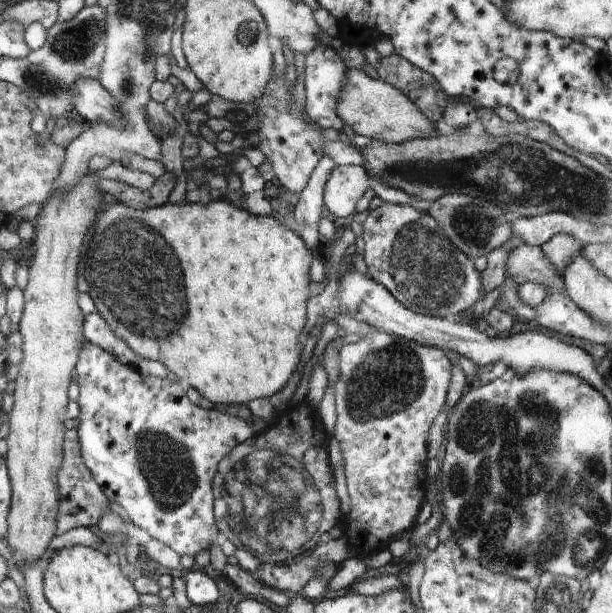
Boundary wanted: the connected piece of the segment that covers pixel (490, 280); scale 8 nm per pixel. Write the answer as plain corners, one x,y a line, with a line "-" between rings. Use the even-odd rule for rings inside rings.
511,236
499,249
491,250
487,255
487,267
480,273
485,295
494,288
503,284
506,277
507,258
511,252
525,244
519,236

